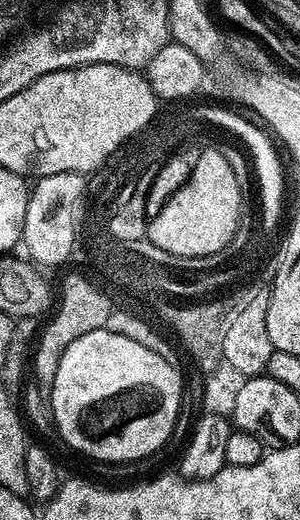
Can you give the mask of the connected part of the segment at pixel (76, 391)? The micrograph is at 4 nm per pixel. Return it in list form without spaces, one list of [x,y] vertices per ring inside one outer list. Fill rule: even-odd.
[[[103,330],[83,333],[67,346],[51,389],[50,405],[60,442],[105,463],[133,463],[155,454],[168,441],[181,411],[181,375],[173,366],[131,337]]]

